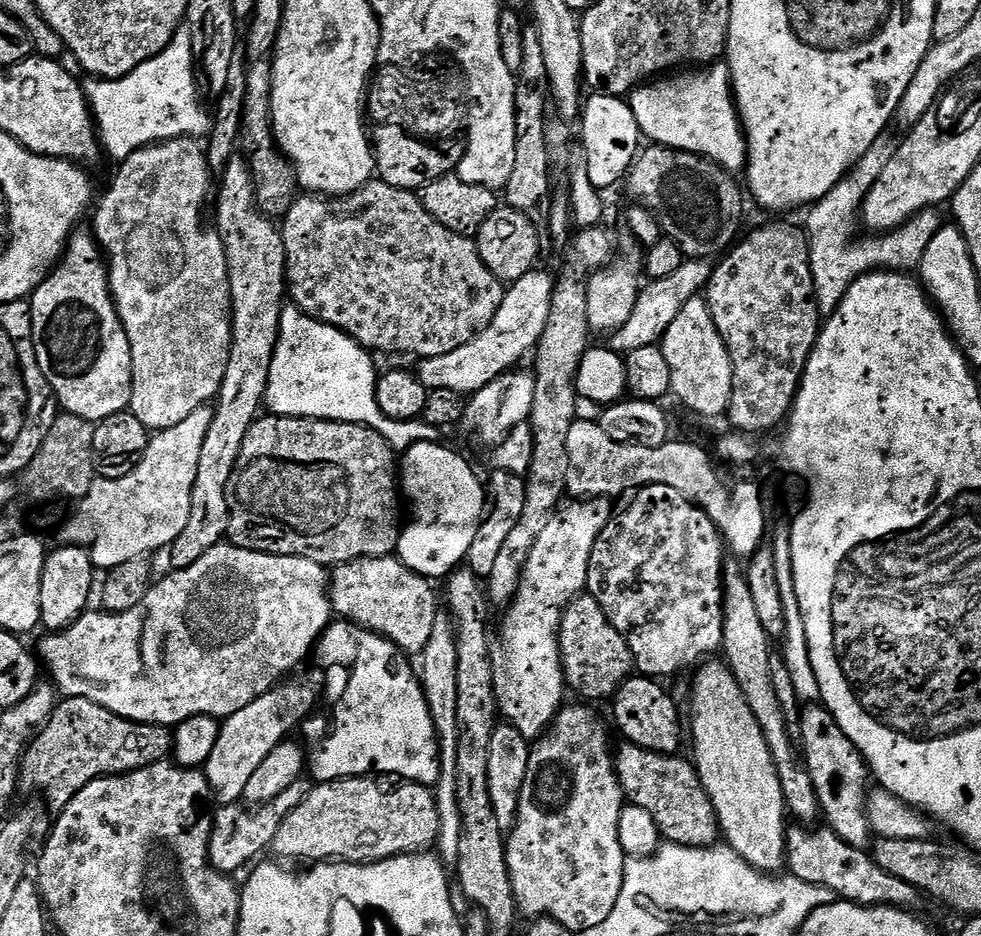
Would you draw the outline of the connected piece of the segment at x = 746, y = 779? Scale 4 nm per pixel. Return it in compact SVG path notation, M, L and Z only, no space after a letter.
M705 662L695 669L696 681L692 684L692 748L696 751L696 773L714 806L716 817L720 820L720 831L728 847L733 848L752 868L776 874L786 864L786 809L782 786L778 782L766 738L762 738L762 730L754 714L750 714L750 706L746 706L746 698L734 674L728 669L727 663L712 663L716 662Z

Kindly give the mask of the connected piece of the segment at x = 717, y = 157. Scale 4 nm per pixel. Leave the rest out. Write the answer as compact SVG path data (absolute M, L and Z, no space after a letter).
M717 62L693 72L666 76L632 90L628 101L641 135L655 145L710 159L725 171L741 171L747 165L748 145L732 95L728 65Z

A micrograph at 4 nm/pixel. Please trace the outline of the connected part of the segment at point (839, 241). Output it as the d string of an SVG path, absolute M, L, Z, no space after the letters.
M878 142L857 162L856 167L845 175L843 180L818 201L811 205L806 223L808 249L810 250L810 266L816 287L816 304L821 313L831 314L842 302L848 292L848 287L860 276L877 270L891 270L893 272L907 273L909 270L919 269L922 254L926 254L926 246L930 246L930 238L938 234L942 227L939 211L928 208L912 216L900 228L892 232L873 235L872 240L852 240L852 235L858 228L860 209L864 207L866 194L878 182L878 174L886 170L886 162L890 162L894 151L890 143Z

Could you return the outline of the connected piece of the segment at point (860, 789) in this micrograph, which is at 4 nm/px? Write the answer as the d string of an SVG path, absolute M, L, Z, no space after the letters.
M812 706L807 710L801 711L800 714L798 740L802 745L804 765L808 767L814 790L818 794L823 819L828 819L827 827L843 842L852 847L865 849L872 836L867 814L867 795L870 790L868 764L864 761L858 746L854 746L854 742L846 738L842 726L838 726L838 722L827 708Z

